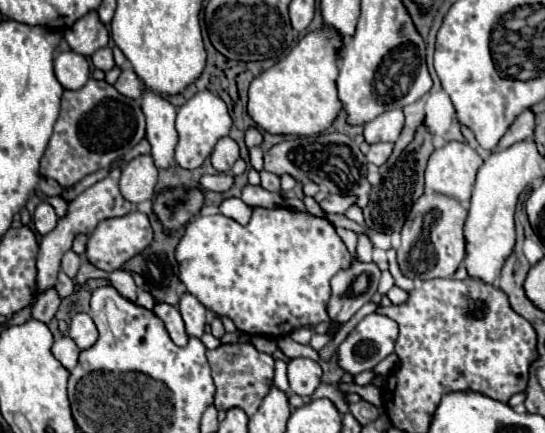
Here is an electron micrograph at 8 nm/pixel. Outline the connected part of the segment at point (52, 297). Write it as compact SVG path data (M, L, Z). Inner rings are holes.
M49 290L49 292L41 294L33 304L33 318L43 322L43 324L49 324L55 316L57 308L59 308L59 302L61 302L61 298L57 296L55 290Z

